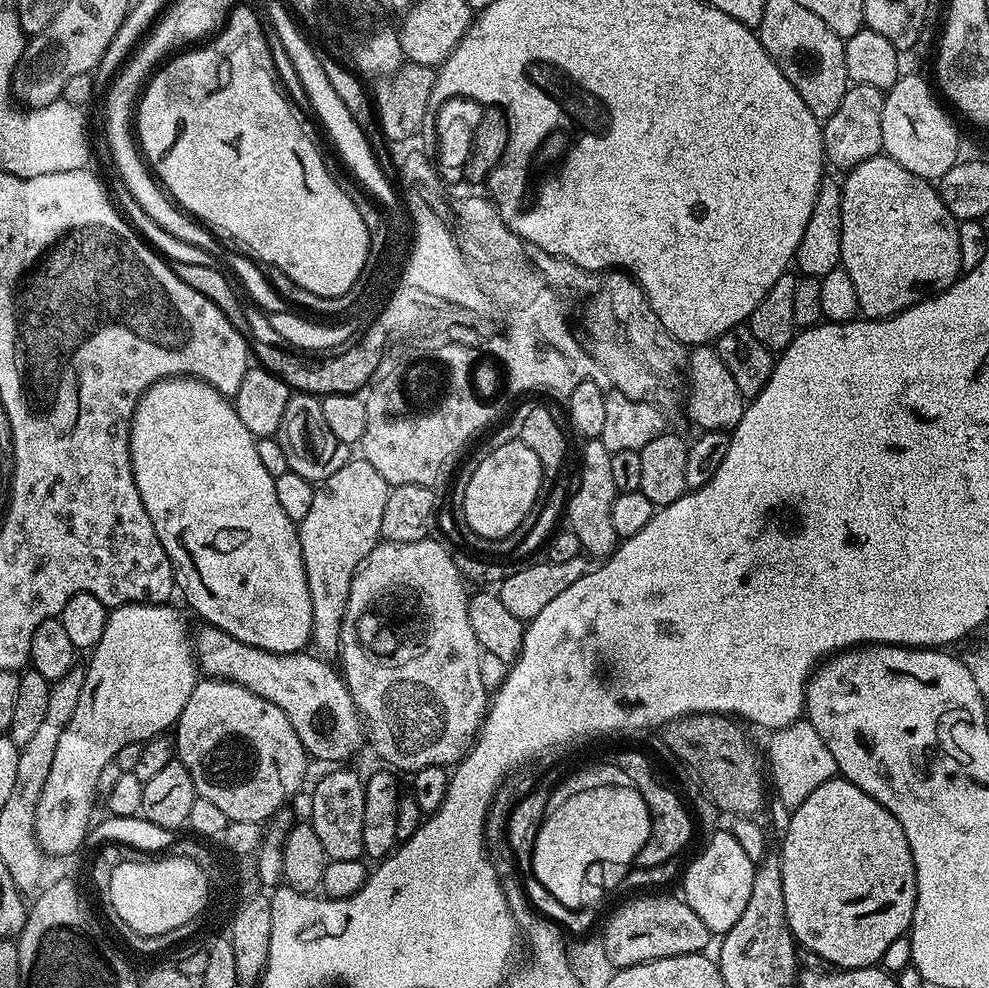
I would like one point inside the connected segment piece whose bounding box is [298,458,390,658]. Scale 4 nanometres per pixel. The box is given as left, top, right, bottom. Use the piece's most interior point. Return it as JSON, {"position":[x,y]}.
{"position":[342,528]}

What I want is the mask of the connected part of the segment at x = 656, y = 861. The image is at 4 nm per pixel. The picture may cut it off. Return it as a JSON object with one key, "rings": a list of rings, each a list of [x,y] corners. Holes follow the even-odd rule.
{"rings":[[[620,752],[614,759],[615,767],[620,768],[626,774],[629,784],[634,784],[636,789],[642,794],[646,806],[650,810],[652,819],[652,829],[650,838],[642,850],[638,850],[634,861],[635,867],[649,868],[658,866],[667,860],[677,859],[681,854],[680,851],[687,846],[692,840],[692,824],[694,828],[694,816],[690,811],[689,805],[680,801],[680,796],[672,788],[667,788],[664,784],[659,784],[652,777],[652,772],[648,769],[648,760],[640,752]],[[689,810],[689,813],[688,813]]]}

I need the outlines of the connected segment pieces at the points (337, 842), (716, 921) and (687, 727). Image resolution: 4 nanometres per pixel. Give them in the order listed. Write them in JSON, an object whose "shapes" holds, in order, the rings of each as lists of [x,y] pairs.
{"shapes":[[[[336,770],[322,777],[316,784],[310,802],[309,823],[322,842],[322,852],[328,860],[350,862],[364,856],[362,842],[365,788],[362,776],[350,770]]],[[[717,830],[707,837],[708,845],[697,854],[692,860],[692,865],[685,867],[682,872],[682,881],[684,880],[684,892],[682,899],[702,918],[703,922],[709,928],[712,934],[723,934],[742,918],[742,910],[746,910],[746,902],[750,902],[750,890],[754,890],[754,874],[756,865],[746,858],[746,850],[738,846],[738,838],[732,836],[731,831]]],[[[703,713],[703,714],[694,714],[690,716],[681,716],[677,720],[669,721],[662,730],[662,735],[664,735],[664,742],[667,748],[684,764],[686,764],[694,773],[696,773],[697,778],[702,782],[701,789],[705,792],[706,796],[710,798],[713,804],[716,805],[718,810],[721,813],[726,814],[726,812],[730,813],[730,816],[737,816],[740,818],[750,818],[754,816],[764,804],[764,780],[766,784],[766,778],[764,778],[760,772],[760,768],[758,766],[758,758],[751,746],[748,742],[744,732],[739,728],[741,725],[734,721],[731,717],[722,716],[719,713]]]]}

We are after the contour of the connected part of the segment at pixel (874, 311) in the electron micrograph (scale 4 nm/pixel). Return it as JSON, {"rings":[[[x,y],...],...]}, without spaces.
{"rings":[[[883,154],[854,166],[842,180],[842,250],[840,263],[854,281],[860,316],[869,320],[886,320],[910,306],[937,296],[960,279],[962,269],[958,254],[958,221],[946,210],[937,185],[918,174],[910,174],[906,166],[898,166],[894,158]]]}

